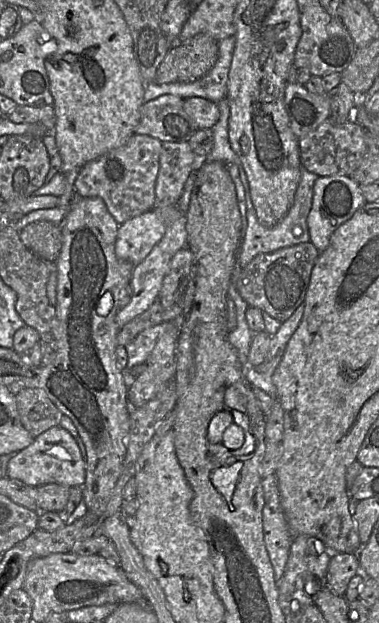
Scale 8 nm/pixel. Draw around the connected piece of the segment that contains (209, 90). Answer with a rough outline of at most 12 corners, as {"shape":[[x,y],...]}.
{"shape":[[235,37],[218,41],[211,70],[193,82],[145,84],[144,103],[161,95],[227,98]]}

